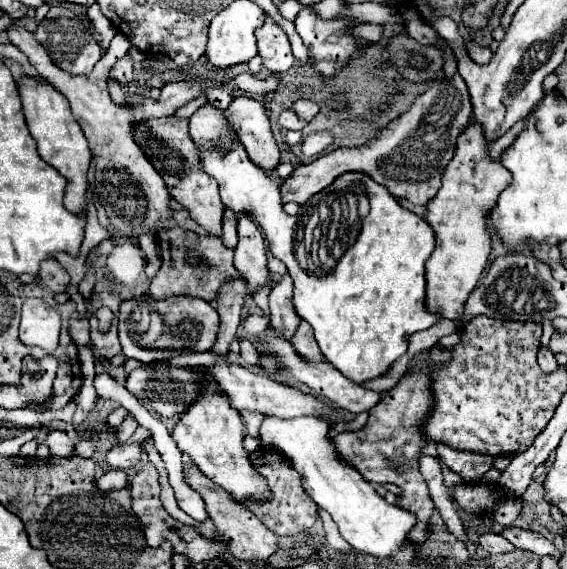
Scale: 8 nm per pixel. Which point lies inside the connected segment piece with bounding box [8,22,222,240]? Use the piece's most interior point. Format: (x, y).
(135, 198)

